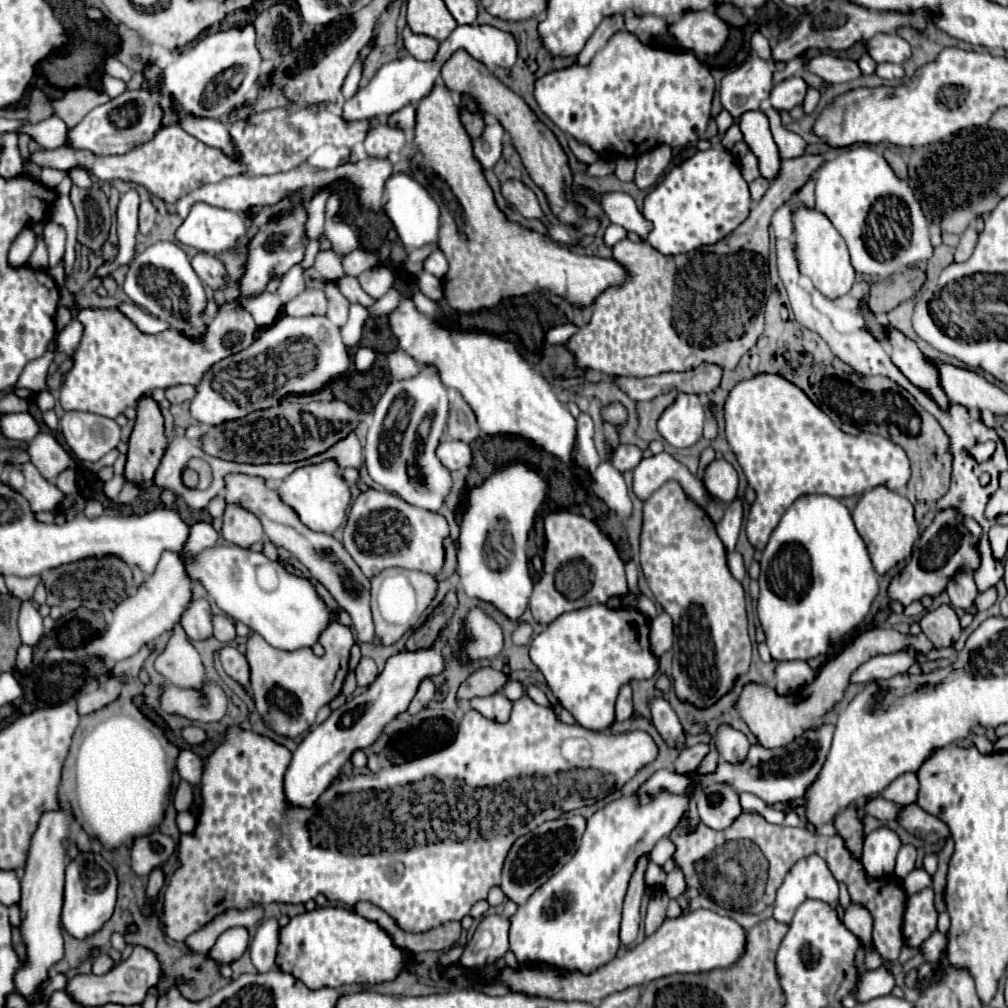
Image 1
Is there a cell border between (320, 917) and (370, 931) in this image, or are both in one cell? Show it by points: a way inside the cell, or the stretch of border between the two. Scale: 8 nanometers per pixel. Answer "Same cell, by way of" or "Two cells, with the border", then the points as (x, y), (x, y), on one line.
Same cell, by way of (322, 926)

